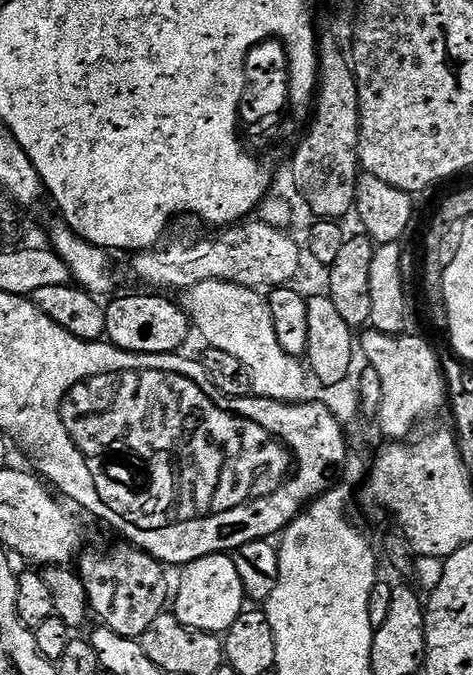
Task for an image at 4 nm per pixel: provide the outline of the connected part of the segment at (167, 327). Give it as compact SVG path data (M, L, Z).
M167 295L124 296L121 300L113 299L109 308L102 312L102 332L107 343L124 352L134 352L142 356L160 356L164 352L183 349L183 340L189 329L188 319L184 317L178 304L167 300Z

